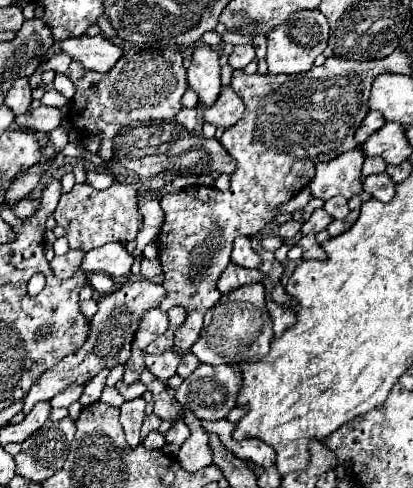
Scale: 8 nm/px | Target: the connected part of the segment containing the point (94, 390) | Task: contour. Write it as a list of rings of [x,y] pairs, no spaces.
[[[103,370],[103,374],[97,374],[97,376],[93,378],[93,382],[89,382],[89,384],[85,386],[85,390],[83,390],[81,398],[79,398],[79,402],[81,402],[83,406],[87,406],[87,404],[91,404],[91,402],[97,402],[97,400],[99,400],[101,390],[105,388],[105,378],[107,378],[107,374],[109,374],[109,372],[105,372],[105,370]]]

